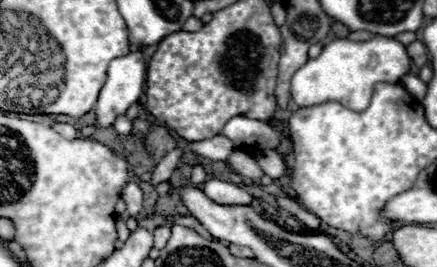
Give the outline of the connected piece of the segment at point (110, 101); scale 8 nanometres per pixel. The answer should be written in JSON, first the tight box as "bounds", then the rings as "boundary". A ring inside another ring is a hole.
{"bounds":[82,51,146,137],"boundary":[[[132,51],[126,57],[114,59],[108,69],[108,81],[104,83],[94,109],[96,123],[84,127],[82,135],[90,137],[96,129],[112,125],[114,119],[110,119],[108,113],[126,113],[126,109],[134,105],[142,95],[144,77],[146,77],[146,63],[140,51]]]}

